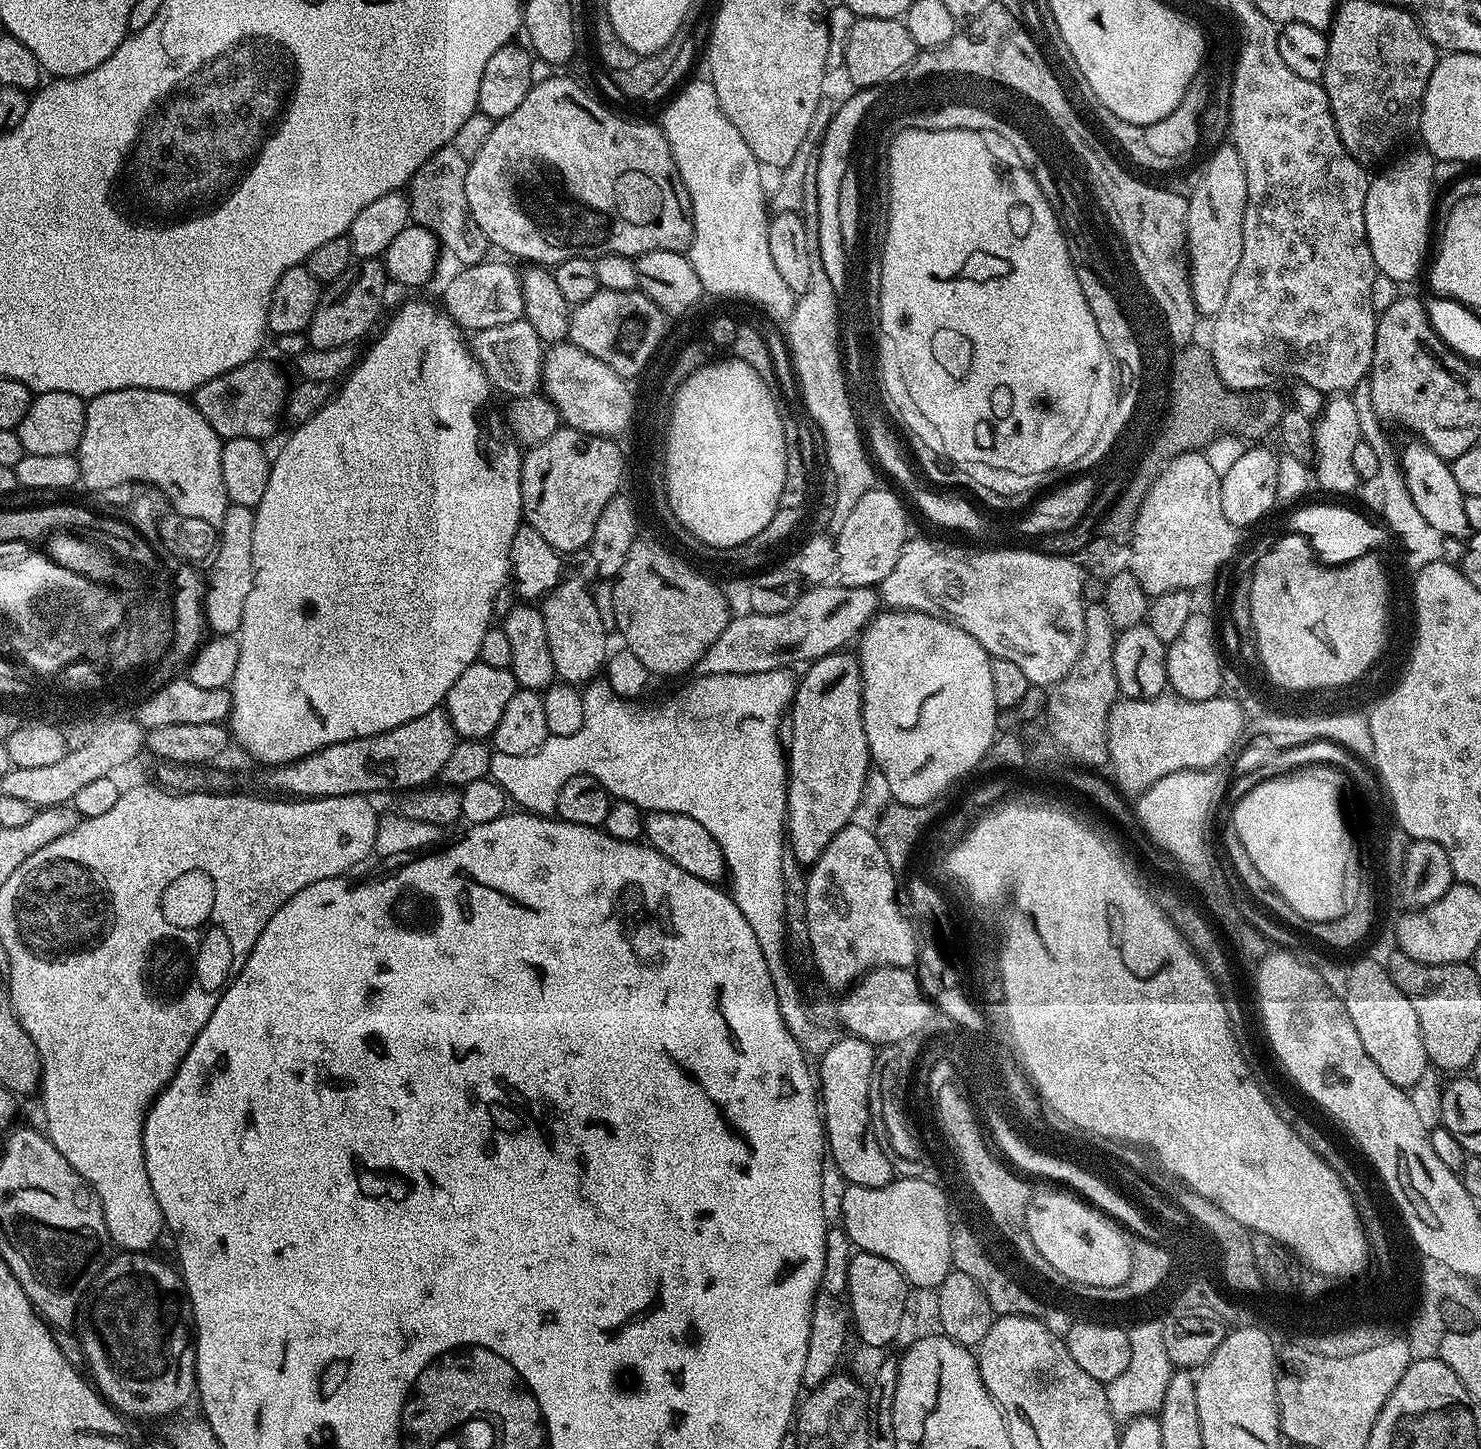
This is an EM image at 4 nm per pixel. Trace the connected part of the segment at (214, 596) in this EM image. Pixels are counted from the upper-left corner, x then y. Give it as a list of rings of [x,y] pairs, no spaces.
[[[229,503],[222,518],[220,539],[210,561],[212,573],[206,576],[204,590],[204,619],[215,635],[230,636],[239,633],[242,612],[246,610],[246,594],[252,585],[252,547],[254,546],[254,522],[256,513],[246,506]]]

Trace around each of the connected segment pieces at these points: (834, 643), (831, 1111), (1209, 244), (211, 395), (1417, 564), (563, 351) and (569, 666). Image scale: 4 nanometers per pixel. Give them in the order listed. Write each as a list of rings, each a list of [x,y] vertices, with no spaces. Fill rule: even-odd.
[[[838,582],[815,585],[805,589],[797,602],[786,612],[774,615],[758,615],[745,612],[742,616],[731,617],[726,629],[714,640],[714,645],[706,650],[695,666],[695,673],[701,676],[714,674],[768,673],[772,669],[790,668],[792,664],[811,663],[832,652],[843,649],[871,623],[880,608],[879,591],[870,587],[846,587]]]
[[[844,1034],[818,1060],[818,1096],[822,1101],[827,1155],[831,1163],[832,1160],[836,1163],[837,1170],[845,1176],[848,1184],[871,1188],[881,1188],[892,1183],[894,1179],[894,1161],[885,1147],[878,1144],[870,1122],[868,1091],[870,1082],[878,1072],[876,1052],[877,1049],[870,1041]]]
[[[1231,142],[1215,149],[1203,169],[1199,183],[1191,193],[1188,214],[1186,253],[1190,261],[1190,281],[1193,302],[1201,317],[1215,318],[1226,302],[1230,282],[1240,264],[1245,263],[1242,250],[1242,226],[1246,214],[1246,170],[1242,158]]]
[[[257,358],[230,370],[216,378],[210,378],[194,393],[194,403],[202,418],[210,422],[210,426],[224,440],[234,438],[250,438],[261,442],[276,432],[282,423],[285,396],[290,389],[289,382],[265,358]]]
[[[1364,379],[1360,382],[1353,389],[1350,397],[1354,408],[1356,408],[1361,432],[1360,438],[1373,448],[1373,453],[1378,459],[1379,474],[1376,479],[1376,484],[1380,486],[1382,492],[1382,512],[1387,522],[1385,522],[1385,525],[1393,537],[1394,535],[1400,536],[1406,562],[1412,568],[1411,571],[1420,571],[1443,557],[1442,544],[1444,544],[1444,537],[1438,534],[1434,530],[1434,526],[1430,525],[1430,522],[1415,508],[1414,500],[1410,497],[1408,489],[1406,489],[1405,476],[1400,466],[1397,447],[1393,446],[1384,430],[1385,425],[1383,421],[1373,409],[1371,381]]]
[[[563,342],[551,345],[544,354],[544,378],[542,381],[543,395],[548,397],[554,407],[558,410],[561,421],[567,427],[588,432],[591,436],[606,436],[609,438],[619,437],[619,432],[624,432],[632,424],[634,418],[634,406],[632,410],[632,392],[628,389],[629,381],[619,376],[606,362],[598,362],[586,350],[571,342]]]
[[[576,582],[576,585],[565,583],[558,586],[548,594],[545,599],[546,606],[541,607],[544,621],[546,622],[546,638],[550,645],[550,654],[554,661],[557,677],[563,682],[572,686],[585,685],[593,681],[595,676],[605,667],[610,652],[608,640],[606,638],[606,626],[601,610],[591,594],[586,590],[587,585]]]

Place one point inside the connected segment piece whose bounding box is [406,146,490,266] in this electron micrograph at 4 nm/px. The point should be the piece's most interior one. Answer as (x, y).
(436, 193)

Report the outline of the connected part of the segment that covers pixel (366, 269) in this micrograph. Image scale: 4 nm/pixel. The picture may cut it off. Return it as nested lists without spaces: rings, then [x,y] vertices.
[[[383,259],[360,260],[355,266],[349,267],[339,280],[329,283],[326,290],[321,291],[320,301],[306,329],[309,345],[318,350],[355,345],[355,340],[362,339],[379,318],[387,288],[390,288],[390,281],[384,271]]]

